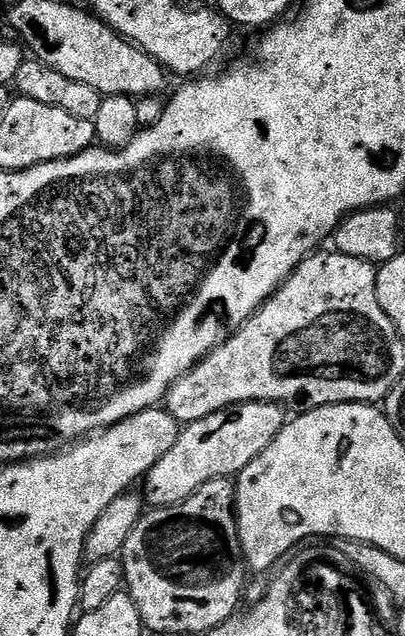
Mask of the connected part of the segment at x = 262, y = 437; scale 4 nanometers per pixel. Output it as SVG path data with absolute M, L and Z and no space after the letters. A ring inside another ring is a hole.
M245 402L189 423L179 433L172 449L146 473L145 501L154 508L180 504L192 496L192 492L208 484L208 480L237 476L264 452L264 448L268 448L268 444L272 444L272 440L276 440L287 421L287 411L276 402Z

